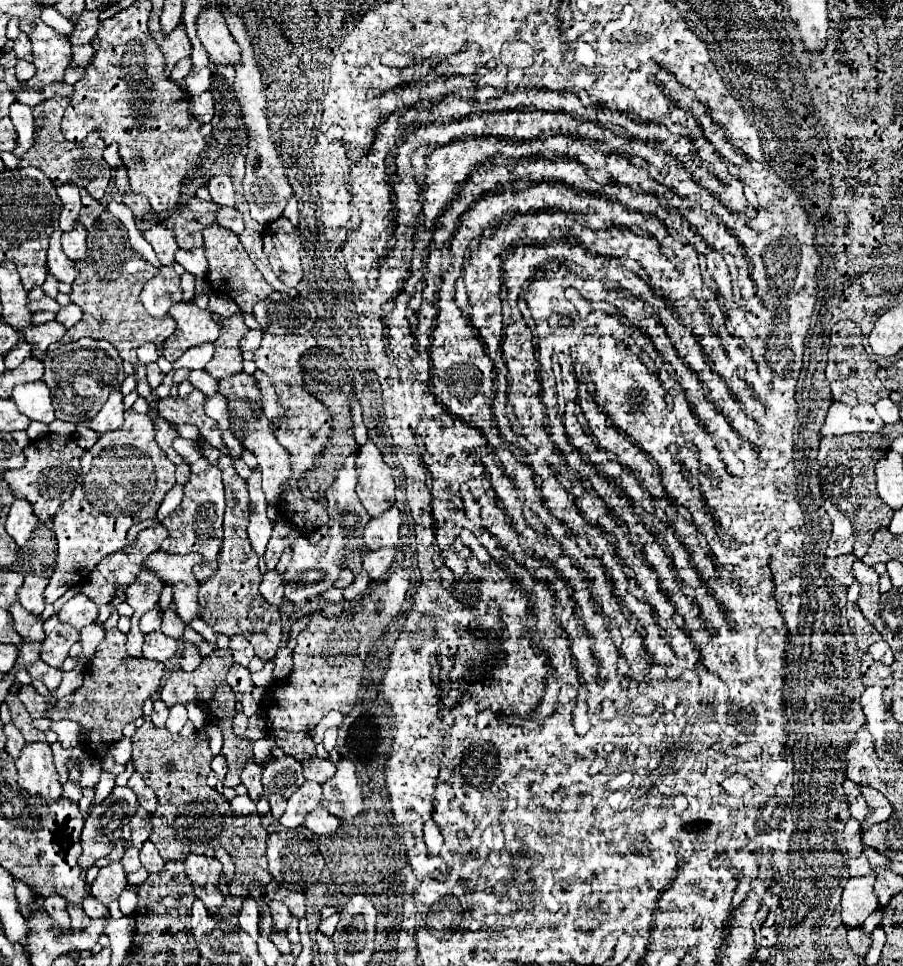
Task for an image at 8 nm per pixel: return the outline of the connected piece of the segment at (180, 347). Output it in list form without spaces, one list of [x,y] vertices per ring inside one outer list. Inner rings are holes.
[[[175,303],[169,309],[169,317],[177,321],[177,331],[163,343],[161,353],[171,363],[187,349],[201,343],[213,343],[219,337],[221,329],[217,323],[213,323],[211,313],[193,303]]]

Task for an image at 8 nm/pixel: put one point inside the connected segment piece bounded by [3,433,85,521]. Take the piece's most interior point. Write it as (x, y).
(47, 479)

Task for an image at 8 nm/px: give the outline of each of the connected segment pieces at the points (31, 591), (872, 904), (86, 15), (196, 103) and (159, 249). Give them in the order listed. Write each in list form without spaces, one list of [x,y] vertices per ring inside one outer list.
[[[27,575],[25,583],[21,585],[21,591],[17,591],[19,595],[19,603],[33,615],[39,615],[45,609],[45,599],[43,599],[43,591],[47,587],[47,581],[43,577],[37,575]]]
[[[873,871],[865,877],[851,877],[847,881],[841,897],[841,917],[847,927],[861,927],[863,921],[879,907],[873,883]]]
[[[83,11],[79,21],[75,23],[75,29],[73,33],[69,35],[69,43],[71,45],[81,45],[81,43],[89,43],[97,31],[97,25],[99,25],[99,11]]]
[[[205,91],[197,97],[191,97],[189,99],[189,111],[193,111],[193,117],[205,125],[213,119],[213,95],[211,91]]]
[[[151,225],[147,231],[143,231],[143,237],[151,243],[151,247],[155,249],[157,257],[161,259],[163,265],[173,265],[175,263],[175,251],[179,249],[175,243],[175,235],[171,229],[167,229],[165,225]]]

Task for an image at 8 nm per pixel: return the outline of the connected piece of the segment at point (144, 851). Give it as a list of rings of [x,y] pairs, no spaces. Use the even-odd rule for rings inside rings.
[[[145,841],[143,843],[143,847],[141,847],[141,863],[143,863],[143,867],[149,871],[149,873],[155,873],[155,871],[161,871],[163,869],[163,865],[165,865],[165,861],[161,859],[161,855],[157,853],[157,849],[155,849],[155,845],[151,843],[151,841]]]

